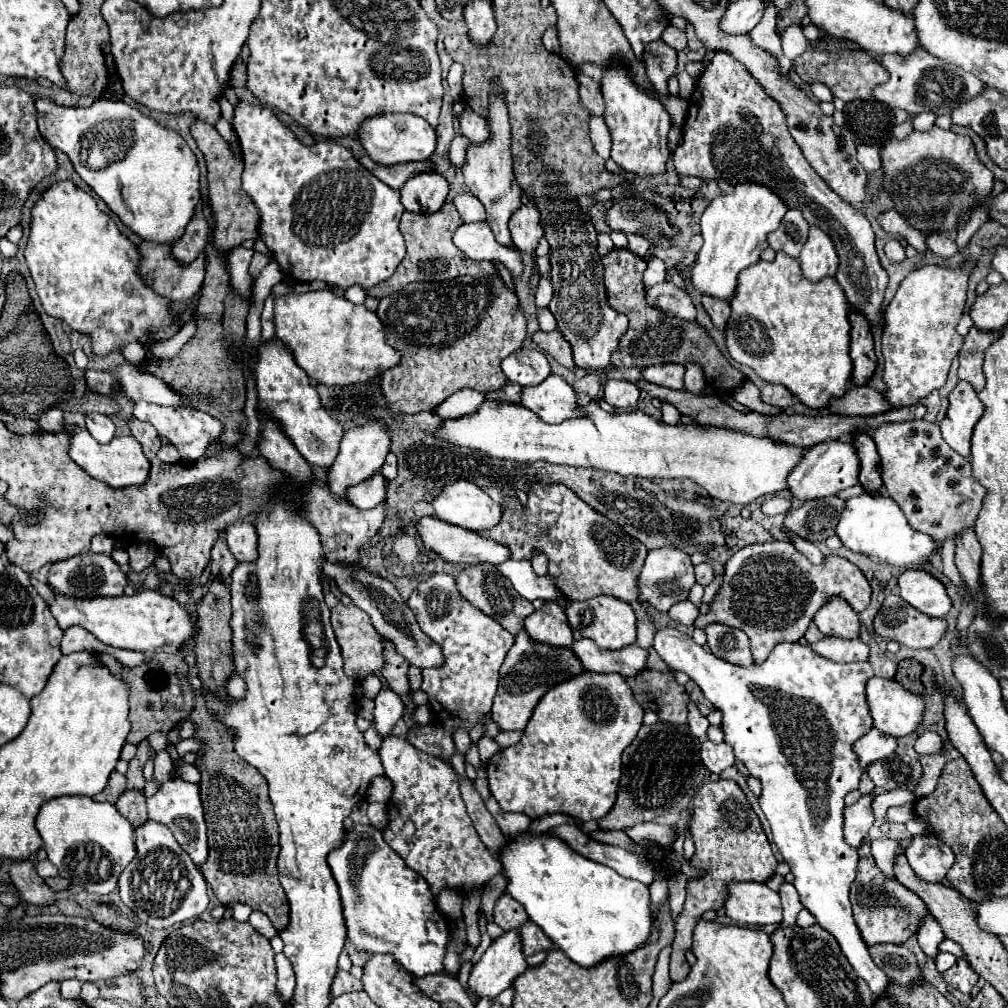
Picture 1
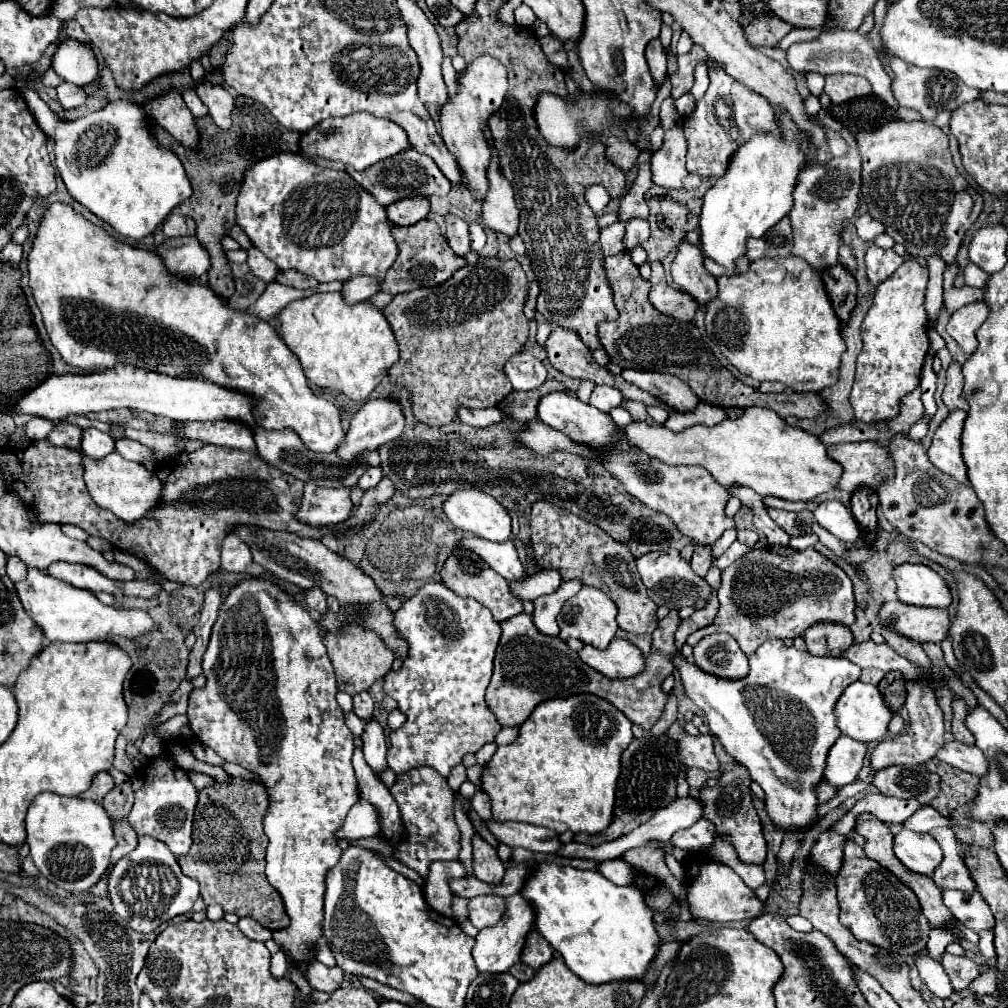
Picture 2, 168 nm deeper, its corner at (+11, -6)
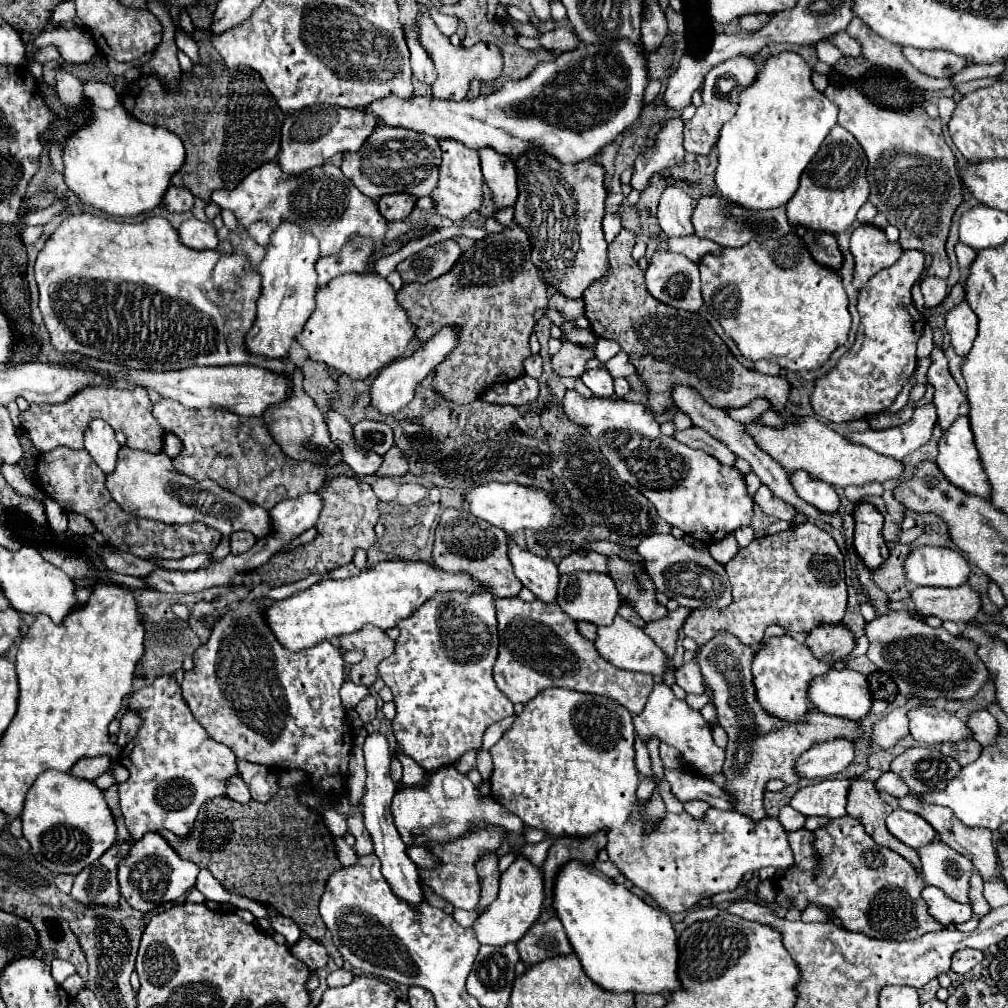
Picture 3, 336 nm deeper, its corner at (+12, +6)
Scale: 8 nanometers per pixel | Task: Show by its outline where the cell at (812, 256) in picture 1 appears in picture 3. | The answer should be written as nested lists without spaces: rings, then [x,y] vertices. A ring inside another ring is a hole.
[[[835,126],[831,134],[823,140],[823,146],[801,174],[801,184],[787,202],[787,218],[793,226],[807,226],[811,230],[823,230],[831,234],[845,232],[853,222],[857,210],[867,202],[869,182],[867,182],[867,156],[859,142],[841,126]]]

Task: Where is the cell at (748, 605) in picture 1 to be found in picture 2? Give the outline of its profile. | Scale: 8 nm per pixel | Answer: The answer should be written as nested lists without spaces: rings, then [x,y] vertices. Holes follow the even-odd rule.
[[[790,546],[754,548],[740,556],[734,564],[722,570],[720,610],[710,626],[704,626],[688,636],[688,644],[696,646],[700,638],[714,632],[728,632],[740,644],[746,656],[768,638],[796,638],[802,636],[814,622],[854,622],[854,592],[852,582],[842,568],[832,560],[808,548],[798,552]]]

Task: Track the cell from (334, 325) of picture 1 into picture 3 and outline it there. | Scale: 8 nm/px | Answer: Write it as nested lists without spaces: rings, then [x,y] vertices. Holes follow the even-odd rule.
[[[343,274],[339,278],[333,278],[325,288],[317,290],[317,308],[309,316],[305,330],[297,336],[297,342],[309,352],[313,360],[323,362],[335,370],[341,370],[351,378],[363,380],[369,374],[385,368],[387,364],[403,356],[413,336],[415,336],[415,326],[407,318],[407,312],[399,306],[397,292],[385,278],[381,278],[379,274],[365,274],[365,276]]]

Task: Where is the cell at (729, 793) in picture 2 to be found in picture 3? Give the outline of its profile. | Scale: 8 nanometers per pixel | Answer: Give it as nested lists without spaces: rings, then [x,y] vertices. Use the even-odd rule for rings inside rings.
[[[717,634],[697,652],[701,674],[713,688],[713,704],[719,712],[719,724],[729,736],[727,760],[723,766],[723,774],[729,780],[725,790],[735,794],[737,812],[747,814],[753,820],[761,820],[765,818],[763,792],[769,780],[779,776],[785,784],[799,782],[801,778],[795,776],[793,764],[805,750],[809,750],[817,742],[827,742],[835,738],[847,738],[851,742],[857,742],[859,738],[863,738],[863,730],[859,722],[851,722],[849,718],[835,718],[823,712],[807,712],[803,722],[787,722],[767,714],[767,710],[763,712],[759,700],[755,698],[751,658],[753,652],[731,634]]]

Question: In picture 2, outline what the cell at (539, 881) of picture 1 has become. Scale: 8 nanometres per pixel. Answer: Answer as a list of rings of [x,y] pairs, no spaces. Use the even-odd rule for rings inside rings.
[[[542,862],[528,874],[520,894],[534,908],[534,928],[550,942],[556,952],[560,952],[566,966],[588,984],[604,984],[612,980],[642,980],[650,960],[660,946],[652,912],[644,904],[646,890],[636,884],[616,886],[594,870],[576,870],[574,866]]]

